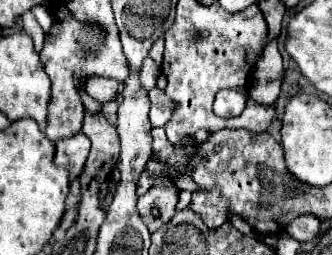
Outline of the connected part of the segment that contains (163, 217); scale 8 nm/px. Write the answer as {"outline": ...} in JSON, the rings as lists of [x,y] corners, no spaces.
{"outline":[[[152,187],[144,197],[138,199],[140,217],[146,223],[146,227],[152,231],[160,229],[170,221],[176,213],[178,203],[178,189],[172,187]]]}

